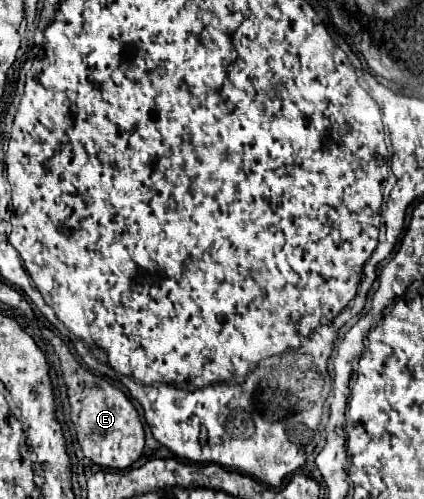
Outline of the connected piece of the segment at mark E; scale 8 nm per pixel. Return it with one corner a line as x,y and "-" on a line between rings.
45,330
45,334
47,340
53,344
61,362
63,380
67,386
67,398
71,406
71,422
75,426
77,440
83,454
91,462
103,468
115,468
115,470
129,468
139,460
145,446
145,432
143,432
139,412
123,394
123,390
119,390
117,386
109,384
105,378
95,376
93,372
83,368
57,334
53,334
51,330

